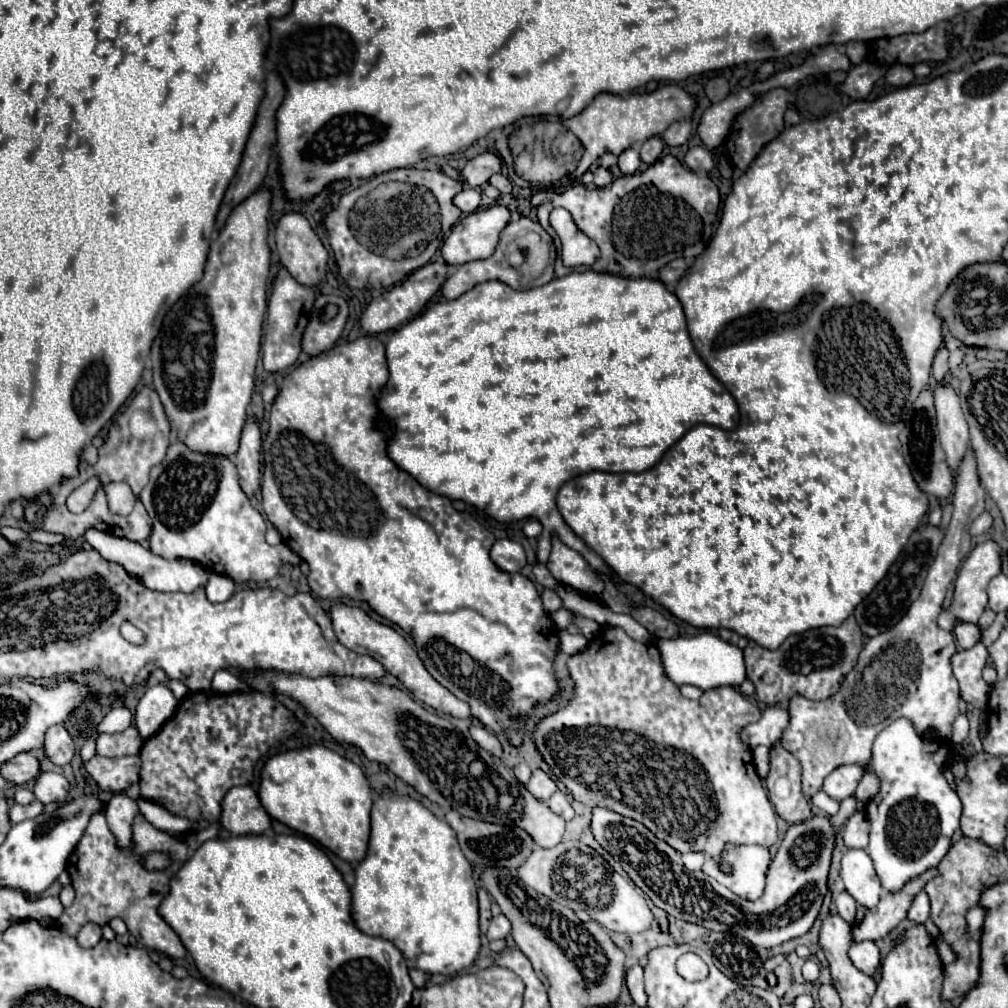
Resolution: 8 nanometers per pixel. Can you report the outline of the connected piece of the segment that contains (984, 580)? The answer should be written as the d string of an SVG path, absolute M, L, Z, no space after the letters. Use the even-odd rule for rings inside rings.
M986 540L976 544L976 548L972 550L972 554L962 562L960 570L958 570L958 586L954 588L954 596L952 602L948 606L948 610L942 610L942 614L938 616L936 624L944 630L952 630L954 628L954 618L960 618L964 622L978 622L980 614L984 612L986 604L988 604L988 582L1000 574L1002 570L1002 556L998 552L998 544L994 544L994 540Z

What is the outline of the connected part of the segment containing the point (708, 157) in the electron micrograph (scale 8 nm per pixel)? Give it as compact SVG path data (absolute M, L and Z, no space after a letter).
M692 146L688 152L686 152L686 158L684 158L686 166L694 172L708 172L714 168L714 160L712 160L712 154L708 148L704 146Z

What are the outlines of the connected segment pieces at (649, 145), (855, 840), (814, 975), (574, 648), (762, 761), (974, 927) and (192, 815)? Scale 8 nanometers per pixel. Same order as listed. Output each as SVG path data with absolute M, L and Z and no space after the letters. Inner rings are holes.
M648 138L642 146L640 146L640 158L646 164L654 164L662 154L662 140L660 138Z
M856 812L848 818L842 828L842 838L848 848L866 848L868 846L868 832L870 824L864 812Z
M808 958L806 962L804 962L804 968L802 968L802 974L804 974L804 978L808 980L808 982L816 982L818 980L818 976L820 976L820 964L816 962L816 960L812 960L812 958Z
M568 630L560 632L560 650L566 654L574 654L574 652L582 652L582 648L586 648L588 640L582 634L572 634Z
M758 746L752 750L754 754L754 764L756 764L756 772L760 778L764 778L768 774L768 748L766 746Z
M972 908L966 914L966 924L968 924L968 936L976 936L978 930L982 928L982 918L984 918L984 910L982 908Z
M188 692L176 714L158 730L156 736L144 742L140 750L142 760L142 782L140 796L144 800L156 802L164 806L168 812L188 818L188 820L208 820L218 822L222 814L222 800L226 792L234 786L244 786L254 780L256 762L266 756L268 750L282 746L296 732L304 730L302 722L274 696L266 696L262 692L232 692L232 694L216 694L216 692Z

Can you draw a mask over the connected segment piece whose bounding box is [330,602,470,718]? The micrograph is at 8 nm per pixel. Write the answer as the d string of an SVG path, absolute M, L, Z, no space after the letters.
M336 602L330 610L330 616L332 616L332 624L334 624L334 632L338 636L338 640L358 652L358 654L366 654L366 656L372 656L376 658L390 674L394 674L398 680L402 680L402 684L412 690L412 694L422 700L424 704L432 706L438 714L448 714L448 716L454 716L454 718L470 718L470 708L466 702L458 700L454 694L450 694L444 686L440 686L430 674L428 670L424 668L422 660L418 658L416 650L406 642L404 636L400 636L392 626L388 624L380 624L376 620L372 620L362 608L354 608L354 606L346 606L342 602Z

